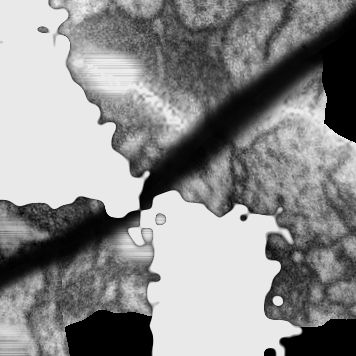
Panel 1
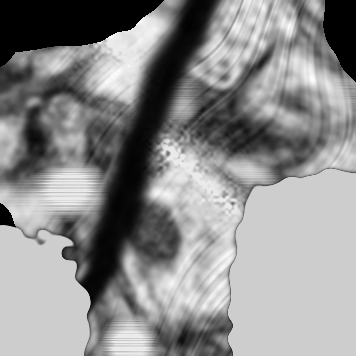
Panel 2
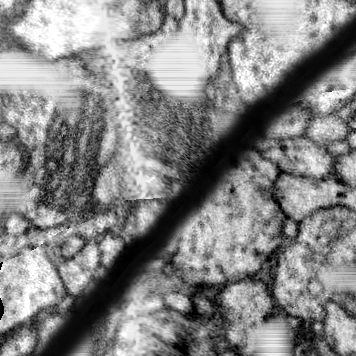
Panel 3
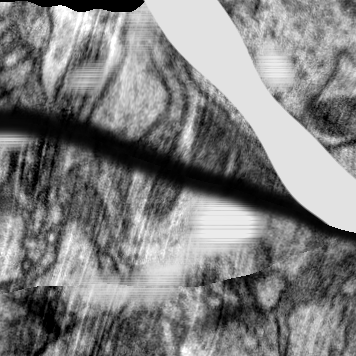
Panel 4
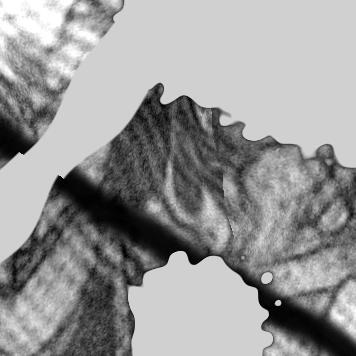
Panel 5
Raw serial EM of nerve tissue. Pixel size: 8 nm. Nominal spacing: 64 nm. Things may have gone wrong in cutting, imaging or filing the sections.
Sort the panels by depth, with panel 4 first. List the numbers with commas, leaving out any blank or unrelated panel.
4, 5, 2, 3, 1

